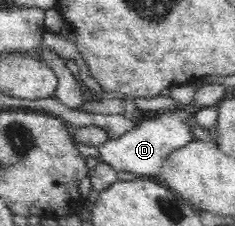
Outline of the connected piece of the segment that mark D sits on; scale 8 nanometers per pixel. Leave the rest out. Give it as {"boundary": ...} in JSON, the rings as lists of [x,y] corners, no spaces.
{"boundary":[[[181,108],[173,111],[164,110],[164,113],[157,118],[139,121],[132,130],[124,132],[122,136],[115,139],[108,138],[106,142],[98,146],[99,154],[118,173],[129,172],[138,174],[139,177],[157,179],[166,158],[174,150],[194,141],[192,127],[190,127],[190,122],[193,119],[194,115],[188,114],[186,110],[181,110]]]}

